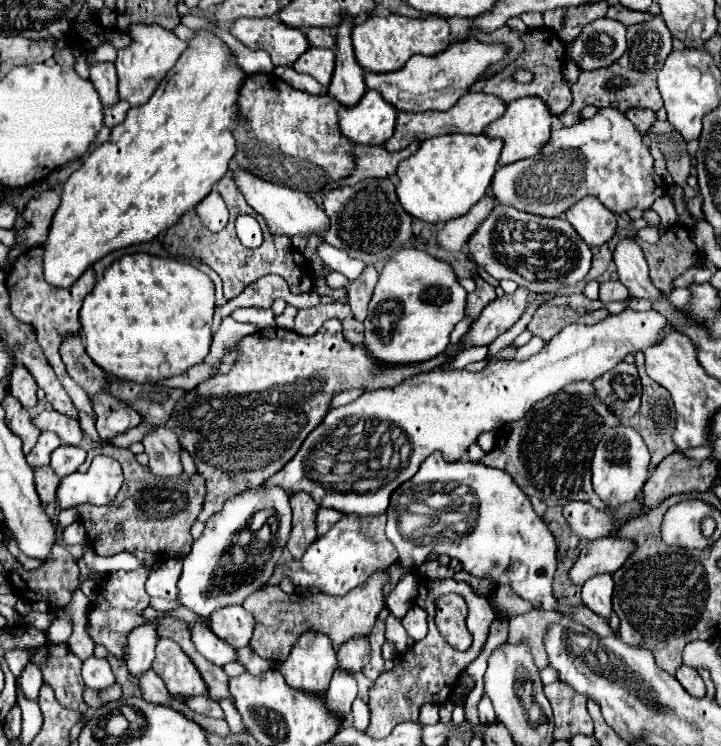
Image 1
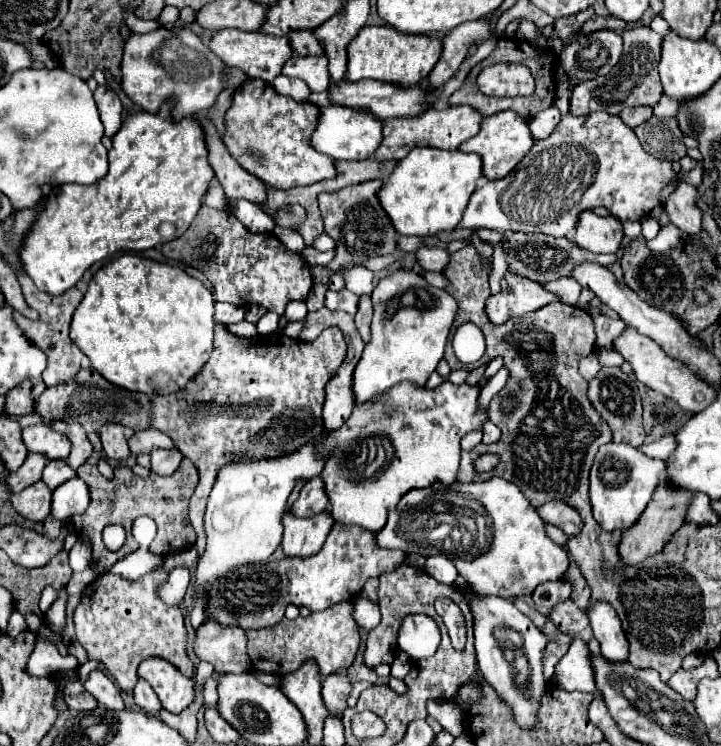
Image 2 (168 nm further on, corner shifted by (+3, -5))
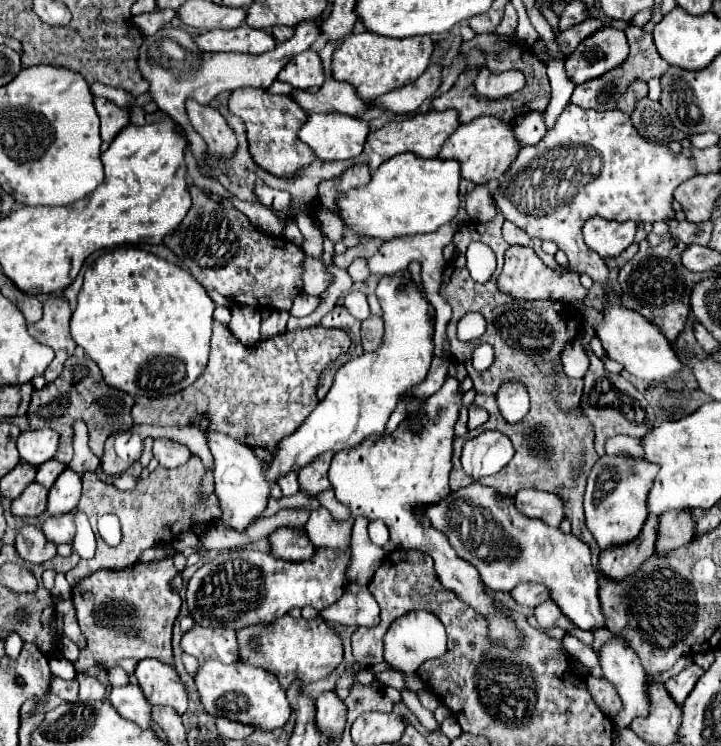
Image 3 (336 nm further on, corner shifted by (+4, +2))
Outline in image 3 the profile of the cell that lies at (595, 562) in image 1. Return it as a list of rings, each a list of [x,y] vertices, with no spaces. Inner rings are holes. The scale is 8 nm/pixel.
[[[522,583],[512,589],[512,597],[522,607],[538,607],[550,599],[550,589],[542,583]]]

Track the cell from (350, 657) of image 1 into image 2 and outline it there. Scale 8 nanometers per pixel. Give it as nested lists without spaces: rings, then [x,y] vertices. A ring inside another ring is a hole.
[[[337,672],[337,674],[331,674],[323,680],[323,702],[325,702],[325,708],[335,714],[335,716],[341,716],[347,708],[347,696],[349,696],[349,690],[351,690],[351,684],[345,676],[345,672]]]

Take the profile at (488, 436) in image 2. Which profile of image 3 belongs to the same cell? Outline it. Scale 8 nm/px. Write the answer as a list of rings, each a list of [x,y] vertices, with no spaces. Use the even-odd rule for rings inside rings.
[[[470,405],[468,413],[470,413],[470,421],[468,421],[470,429],[476,429],[478,425],[484,425],[488,421],[488,411],[480,409],[478,405]]]

